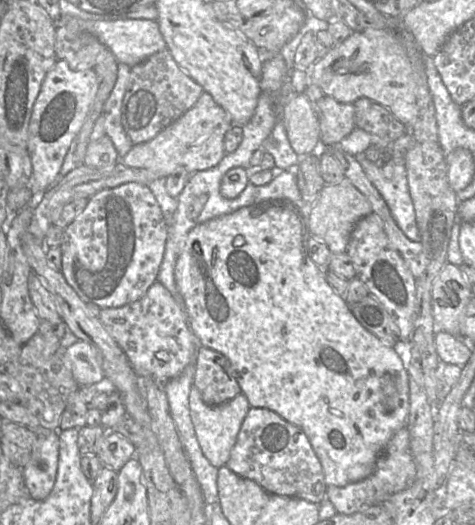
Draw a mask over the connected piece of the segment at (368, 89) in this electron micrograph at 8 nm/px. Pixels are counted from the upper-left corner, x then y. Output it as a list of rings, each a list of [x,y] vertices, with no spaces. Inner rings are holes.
[[[367,28],[353,32],[340,45],[333,47],[309,69],[310,81],[320,87],[323,94],[341,103],[353,104],[359,98],[369,98],[386,107],[410,130],[417,117],[416,83],[409,58],[401,43],[384,30]]]

